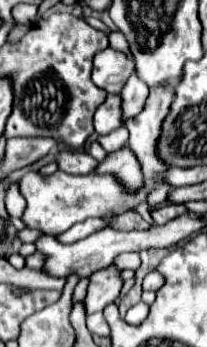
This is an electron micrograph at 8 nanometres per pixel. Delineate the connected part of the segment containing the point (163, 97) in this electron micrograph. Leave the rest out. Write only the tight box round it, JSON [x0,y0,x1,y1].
[126,86,174,204]

